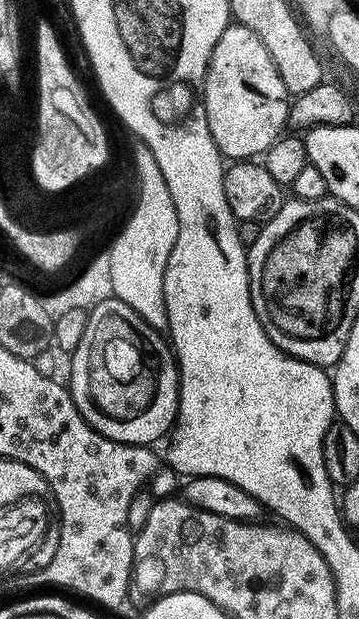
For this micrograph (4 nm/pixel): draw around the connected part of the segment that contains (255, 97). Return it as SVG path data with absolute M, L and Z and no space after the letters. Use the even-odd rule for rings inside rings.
M237 24L227 26L220 40L216 40L216 48L212 48L206 82L202 85L202 103L206 106L208 128L223 159L254 160L265 155L266 150L277 138L283 137L287 129L291 101L292 96L284 88L284 80L280 80L280 72L276 72L276 64L272 64L272 56L268 56L268 48L260 44L260 36Z

